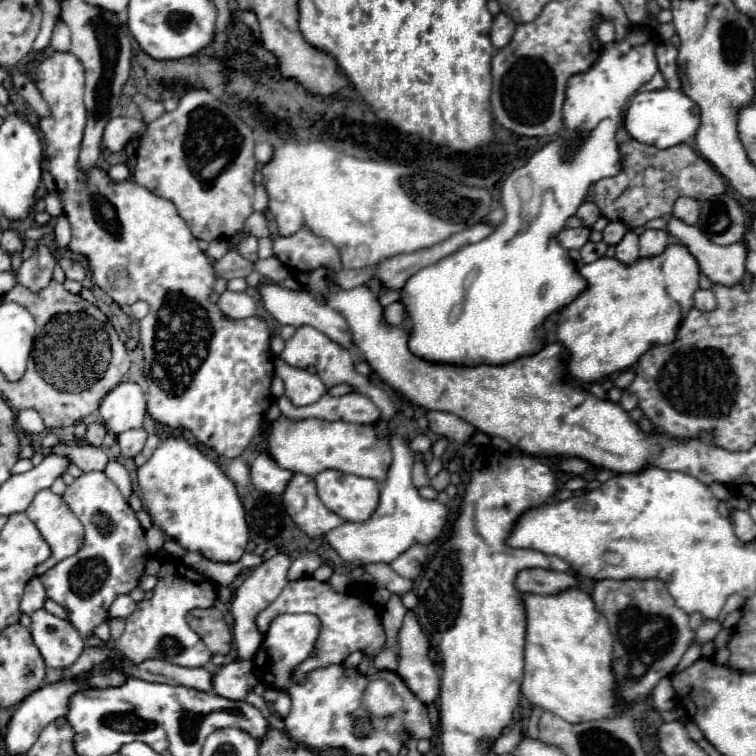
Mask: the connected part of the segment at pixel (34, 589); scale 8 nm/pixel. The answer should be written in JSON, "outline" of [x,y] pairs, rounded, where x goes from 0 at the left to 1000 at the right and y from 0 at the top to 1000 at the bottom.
{"outline":[[[45,763],[45,766],[40,766],[34,771],[32,790],[29,790],[29,798],[26,798],[29,811],[37,811],[40,813],[40,811],[45,811],[45,808],[50,808],[50,806],[58,803],[58,790],[50,795],[50,779],[56,779],[56,771],[53,771],[50,763]]]}

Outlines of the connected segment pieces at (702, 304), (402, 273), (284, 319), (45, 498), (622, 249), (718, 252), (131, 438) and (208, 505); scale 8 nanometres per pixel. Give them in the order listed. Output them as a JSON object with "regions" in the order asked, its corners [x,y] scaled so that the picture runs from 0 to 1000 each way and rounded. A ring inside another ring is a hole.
{"regions":[[[[923,382],[918,388],[918,406],[926,411],[944,411],[947,409],[947,393],[942,385],[934,382]]],[[[638,292],[611,308],[603,308],[601,313],[569,327],[569,329],[558,329],[550,335],[540,335],[540,337],[521,337],[516,343],[508,343],[497,351],[495,366],[503,369],[503,374],[511,382],[532,382],[532,377],[540,372],[542,364],[548,364],[553,356],[579,348],[582,343],[603,335],[606,329],[622,324],[622,321],[632,321],[638,316],[643,316],[651,306],[656,303],[656,298]]],[[[347,377],[341,385],[347,390],[349,406],[357,411],[357,417],[370,430],[386,430],[386,433],[410,430],[410,433],[426,438],[442,454],[452,456],[455,462],[463,462],[466,459],[466,438],[463,438],[458,422],[447,411],[437,409],[434,403],[423,403],[421,398],[415,398],[415,393],[410,393],[405,385],[384,385],[384,382],[376,382],[370,377]]],[[[66,647],[45,657],[34,681],[66,721],[69,734],[58,745],[77,745],[108,724],[111,697],[106,687],[90,673],[85,660]]],[[[831,306],[825,316],[815,324],[815,343],[833,351],[844,343],[844,311],[839,306]]],[[[889,287],[884,292],[884,308],[910,327],[910,332],[921,340],[926,358],[944,374],[968,380],[981,372],[987,353],[987,327],[981,321],[971,321],[963,327],[944,324],[934,319],[921,300],[907,298]]],[[[172,567],[172,570],[164,570],[156,575],[156,589],[159,589],[159,597],[164,604],[180,604],[190,586],[193,586],[193,578],[196,573],[190,567]]],[[[222,578],[222,581],[204,597],[204,602],[198,604],[198,610],[190,612],[190,615],[183,620],[183,644],[185,644],[185,652],[188,652],[190,673],[193,673],[196,681],[201,684],[201,692],[204,692],[206,697],[212,697],[222,710],[228,710],[230,716],[235,716],[243,726],[249,726],[249,729],[265,729],[267,737],[272,737],[275,742],[283,742],[283,745],[312,745],[312,742],[317,742],[317,737],[323,734],[325,721],[328,721],[325,676],[323,676],[323,671],[320,671],[320,665],[317,665],[317,657],[315,657],[315,652],[312,652],[310,639],[296,628],[296,623],[294,623],[283,610],[278,610],[272,602],[267,602],[259,589],[251,589],[251,586],[249,586],[246,581],[241,581],[241,578]]]]}

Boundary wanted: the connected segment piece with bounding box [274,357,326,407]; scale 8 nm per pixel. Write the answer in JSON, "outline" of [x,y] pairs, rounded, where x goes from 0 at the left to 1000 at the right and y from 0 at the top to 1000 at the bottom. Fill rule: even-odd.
{"outline":[[[370,472],[362,475],[362,483],[365,483],[365,496],[376,504],[378,525],[392,538],[410,536],[410,533],[421,530],[431,520],[431,512],[426,509],[421,496],[415,496],[415,493],[410,493],[405,488],[389,488],[389,485],[378,483]]]}

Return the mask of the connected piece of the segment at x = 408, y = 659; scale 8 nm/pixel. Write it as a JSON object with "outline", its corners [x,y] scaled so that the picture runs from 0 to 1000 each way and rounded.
{"outline":[[[548,808],[534,813],[534,824],[526,837],[526,893],[542,906],[542,914],[558,927],[571,930],[579,922],[582,901],[579,890],[566,872],[566,845],[556,832]]]}

